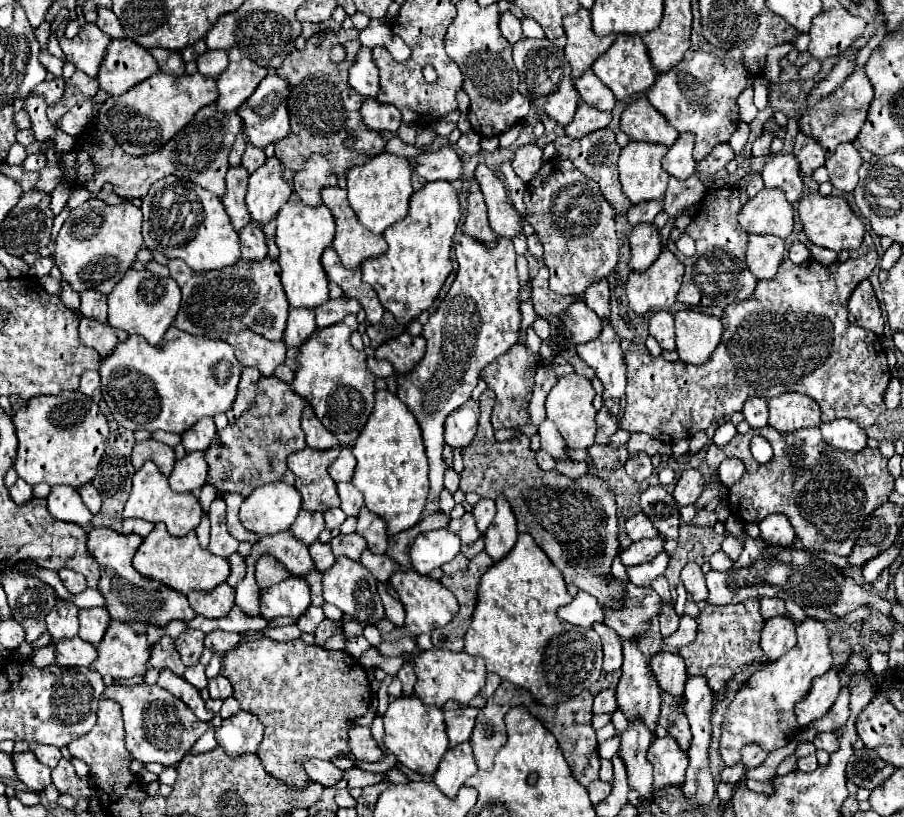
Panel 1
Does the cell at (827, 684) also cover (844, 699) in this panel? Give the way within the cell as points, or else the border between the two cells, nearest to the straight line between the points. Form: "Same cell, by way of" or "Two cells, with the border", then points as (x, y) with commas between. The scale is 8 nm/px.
Two cells, with the border (809, 727), (812, 723), (819, 721), (832, 708), (832, 705), (834, 705), (834, 703), (837, 701), (837, 698), (839, 697), (842, 685)

